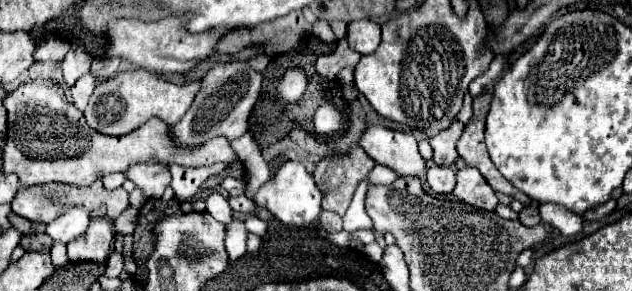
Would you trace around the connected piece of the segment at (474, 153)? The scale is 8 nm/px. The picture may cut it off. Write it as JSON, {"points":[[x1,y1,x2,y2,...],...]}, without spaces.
{"points":[[484,91,478,97,474,97,474,105,472,105,474,107,474,115,466,123,464,133,462,133,460,141,456,143,458,155,466,161,466,165,480,169,480,173,490,183,490,187,494,187,494,191,506,193,506,195,522,201,524,205,528,205,530,197,520,193,508,179,504,179,502,173,494,167,492,159,488,157,486,145,484,145,484,125,486,125,484,121,486,121,486,113,490,109,490,99,492,99,492,95,488,91]]}

